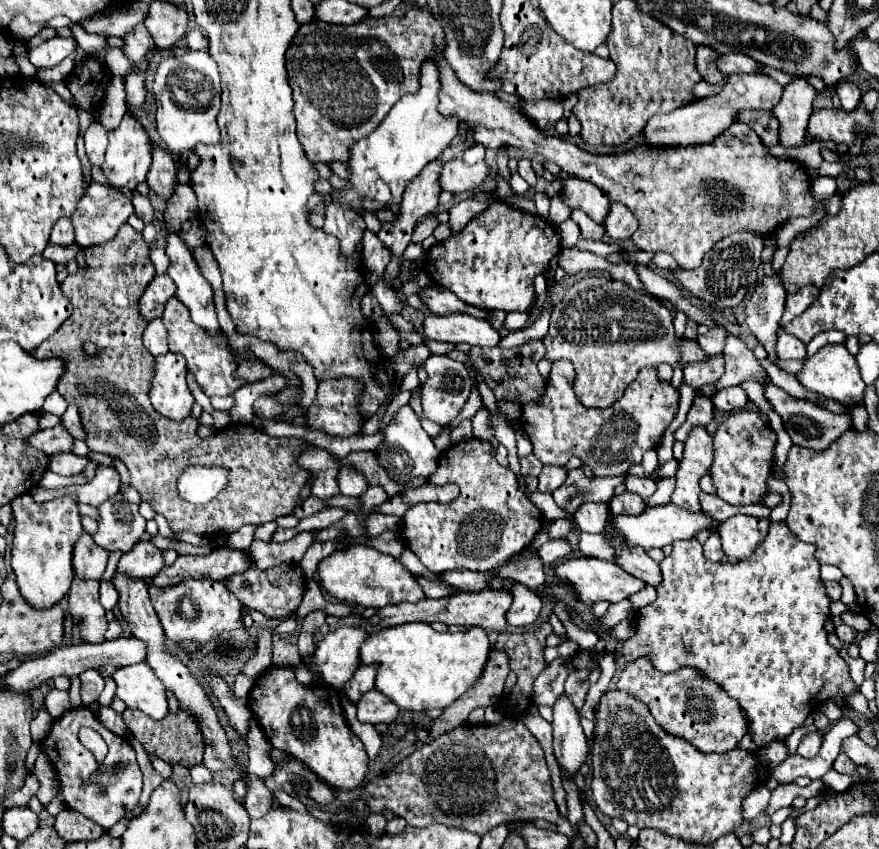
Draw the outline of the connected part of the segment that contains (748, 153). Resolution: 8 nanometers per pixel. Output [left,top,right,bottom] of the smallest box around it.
[439,63,843,269]

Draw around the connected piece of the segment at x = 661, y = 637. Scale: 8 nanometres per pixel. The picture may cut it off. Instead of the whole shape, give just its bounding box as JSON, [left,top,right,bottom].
[623,523,855,747]

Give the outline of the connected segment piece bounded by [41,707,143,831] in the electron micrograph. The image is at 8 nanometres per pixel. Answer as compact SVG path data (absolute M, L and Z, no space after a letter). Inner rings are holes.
M79 707L75 711L67 711L61 719L53 721L51 731L43 739L41 745L43 745L43 751L47 753L47 757L51 759L51 763L55 765L65 805L75 809L75 811L81 811L85 817L89 817L97 825L105 827L105 831L109 831L117 821L121 821L127 813L131 813L139 805L139 797L141 797L141 789L143 789L143 775L141 775L141 769L137 765L137 759L135 759L135 749L131 747L127 737L119 737L119 735L111 733L109 729L105 729L91 709ZM81 727L95 729L105 739L105 743L109 745L109 753L103 759L103 763L97 763L93 753L89 753L79 743L77 733L79 733ZM99 765L105 765L107 769L119 767L119 771L117 773L107 773L103 779L97 779L95 783L89 783L85 787L83 781L89 779L99 769Z

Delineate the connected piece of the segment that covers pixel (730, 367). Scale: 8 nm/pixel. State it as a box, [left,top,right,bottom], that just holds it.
[717,333,767,389]

